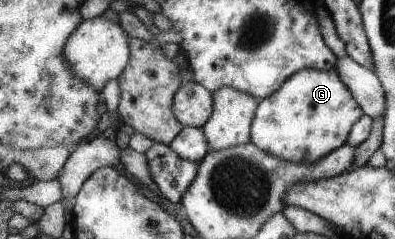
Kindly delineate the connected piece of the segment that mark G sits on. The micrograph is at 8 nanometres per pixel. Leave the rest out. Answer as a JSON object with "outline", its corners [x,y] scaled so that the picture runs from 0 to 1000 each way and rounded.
{"outline":[[[762,289],[699,385],[653,423],[630,531],[630,590],[653,623],[716,669],[792,678],[881,594],[886,531],[919,464],[846,289]]]}

